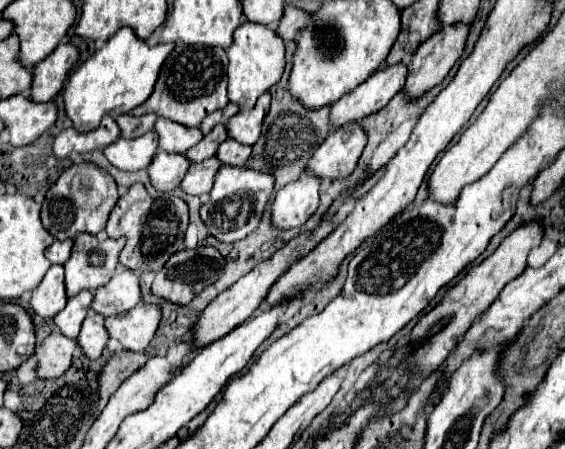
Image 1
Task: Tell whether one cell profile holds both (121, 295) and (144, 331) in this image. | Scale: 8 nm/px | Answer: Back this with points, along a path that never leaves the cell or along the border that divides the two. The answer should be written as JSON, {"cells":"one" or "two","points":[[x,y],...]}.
{"cells":"two","points":[[105,318],[127,313],[130,309],[133,309],[134,307],[136,307],[136,305],[139,305],[141,302],[143,302]]}

